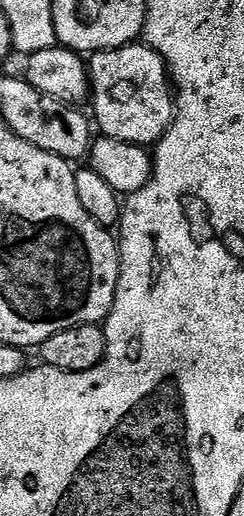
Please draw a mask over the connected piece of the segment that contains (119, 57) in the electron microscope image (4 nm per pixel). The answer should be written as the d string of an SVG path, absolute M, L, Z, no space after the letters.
M147 44L102 50L91 55L91 102L95 125L103 137L145 148L159 142L176 117L176 100L169 68L164 57Z

